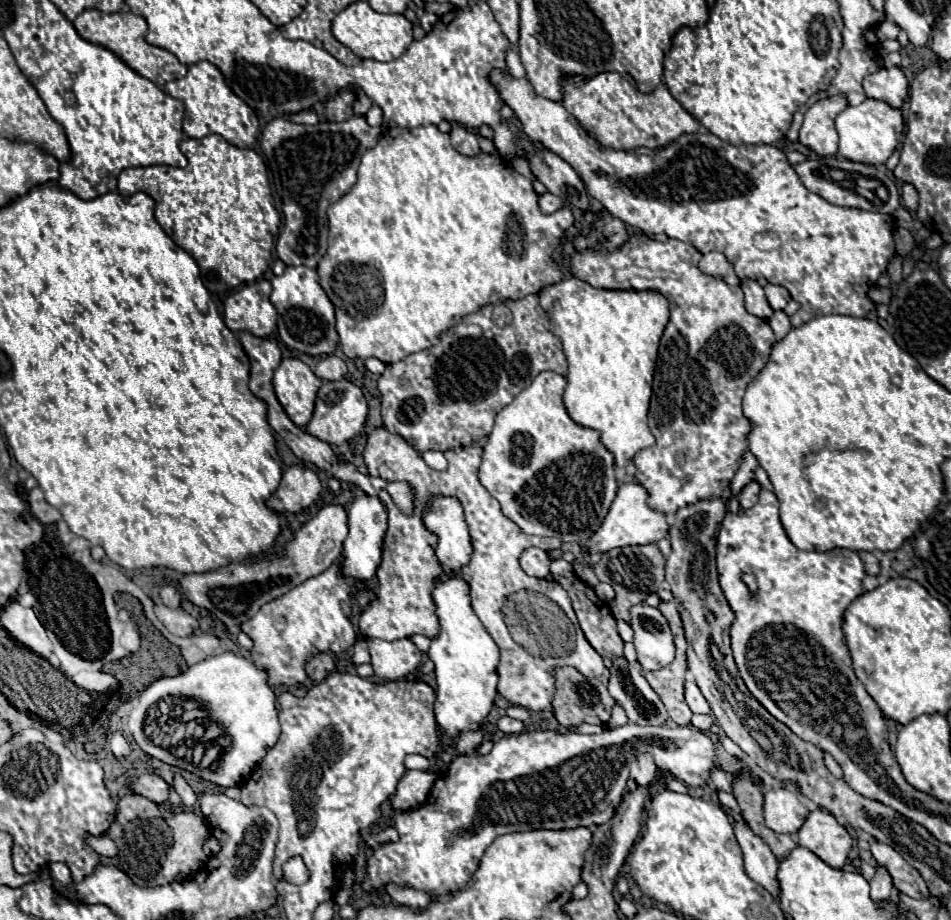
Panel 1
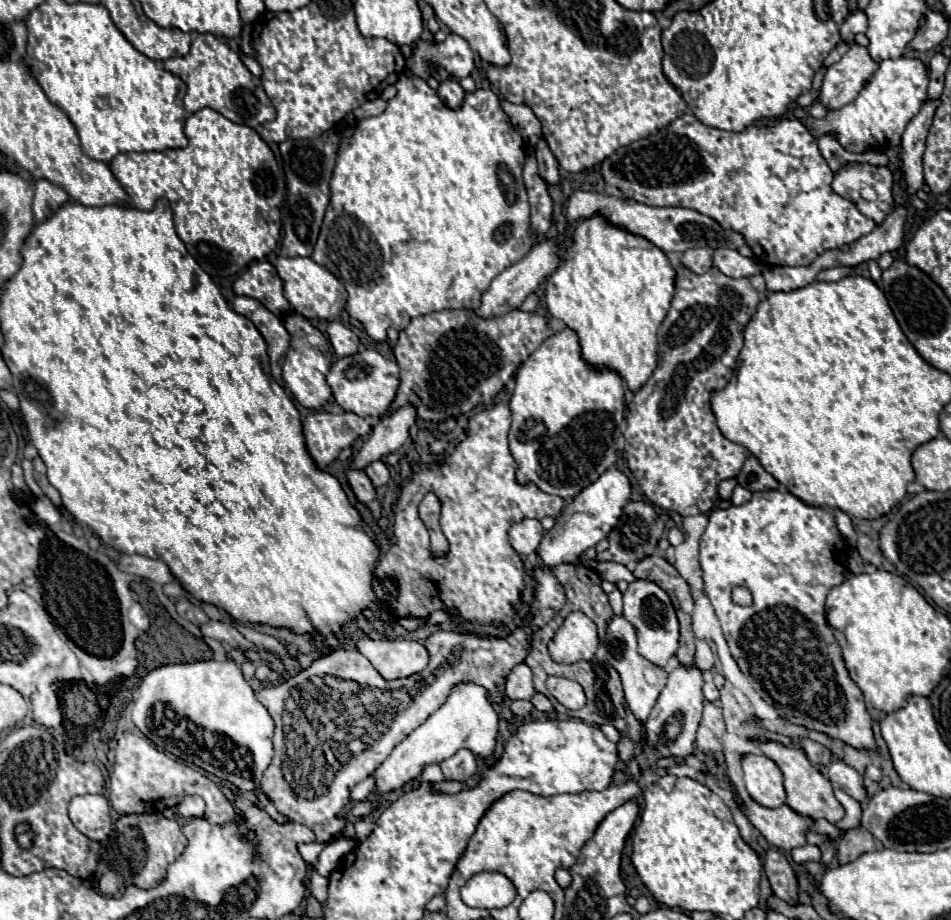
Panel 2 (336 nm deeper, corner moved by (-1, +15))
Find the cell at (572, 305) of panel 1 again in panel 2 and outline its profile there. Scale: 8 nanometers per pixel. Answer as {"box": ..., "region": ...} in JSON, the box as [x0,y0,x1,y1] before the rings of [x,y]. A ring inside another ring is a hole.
{"box":[546,215,674,391],"region":[[[594,215],[590,219],[582,219],[576,229],[574,229],[574,235],[572,235],[572,243],[566,247],[566,253],[564,253],[564,259],[560,261],[558,269],[548,277],[548,283],[546,283],[546,307],[548,307],[548,313],[552,317],[558,317],[562,319],[570,329],[574,329],[580,337],[580,347],[582,347],[582,357],[594,365],[594,367],[608,367],[608,369],[614,369],[622,375],[624,383],[628,385],[630,391],[638,391],[646,381],[648,377],[652,375],[652,371],[656,369],[656,353],[658,353],[658,341],[656,341],[656,333],[658,333],[658,327],[660,323],[664,321],[668,309],[670,309],[670,301],[672,301],[672,295],[674,295],[674,269],[666,257],[666,253],[656,247],[654,243],[650,243],[648,239],[640,237],[640,235],[634,235],[630,231],[626,231],[624,227],[616,227],[612,223],[608,223],[602,215]]]}

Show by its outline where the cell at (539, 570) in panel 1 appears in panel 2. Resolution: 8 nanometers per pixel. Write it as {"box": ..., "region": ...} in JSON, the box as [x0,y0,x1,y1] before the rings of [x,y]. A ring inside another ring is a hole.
{"box":[508,519,544,555],"region":[[[522,519],[522,521],[514,523],[508,531],[510,545],[520,555],[534,555],[538,543],[542,539],[542,533],[544,533],[544,529],[538,519]]]}

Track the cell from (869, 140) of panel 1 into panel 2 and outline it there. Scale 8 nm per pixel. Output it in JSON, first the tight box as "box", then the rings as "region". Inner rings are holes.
{"box":[806,55,928,153],"region":[[[904,55],[900,59],[884,59],[878,71],[868,79],[866,87],[852,103],[844,105],[842,109],[828,111],[824,119],[808,117],[806,129],[816,139],[834,131],[838,135],[840,145],[852,153],[896,149],[900,145],[908,121],[920,111],[922,103],[926,101],[928,97],[926,89],[928,89],[928,71],[920,59],[910,55]]]}

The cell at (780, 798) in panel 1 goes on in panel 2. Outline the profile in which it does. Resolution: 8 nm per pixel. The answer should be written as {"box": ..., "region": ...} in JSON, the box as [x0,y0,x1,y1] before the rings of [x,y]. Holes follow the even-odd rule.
{"box":[742,753,786,807],"region":[[[748,753],[742,757],[744,785],[748,795],[762,807],[782,807],[786,803],[786,791],[782,787],[782,771],[766,755]]]}

